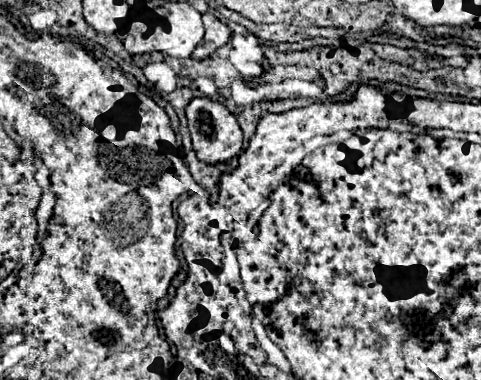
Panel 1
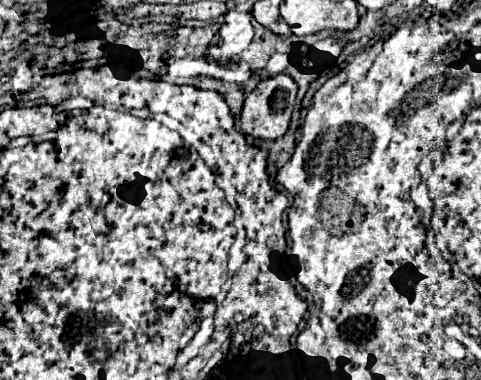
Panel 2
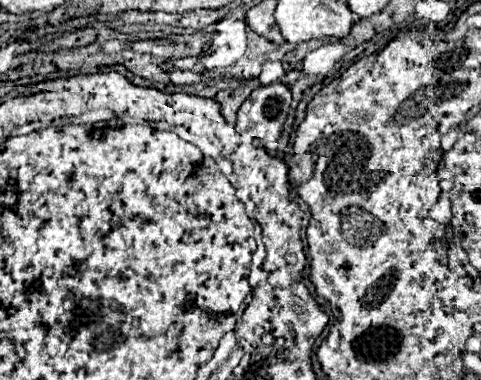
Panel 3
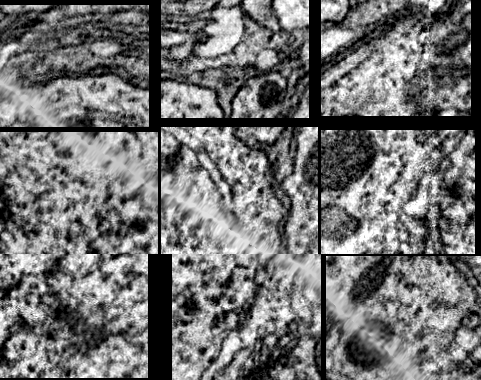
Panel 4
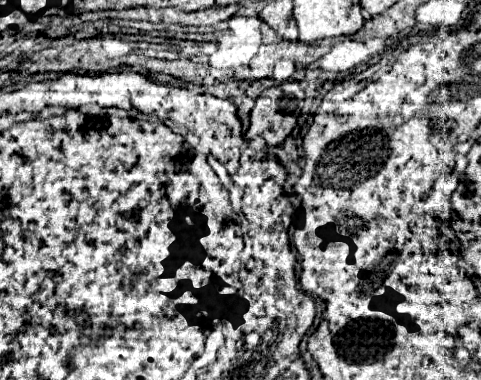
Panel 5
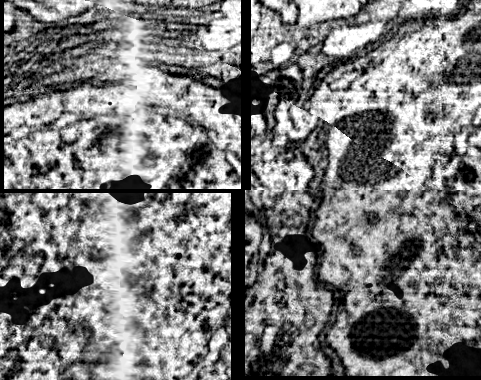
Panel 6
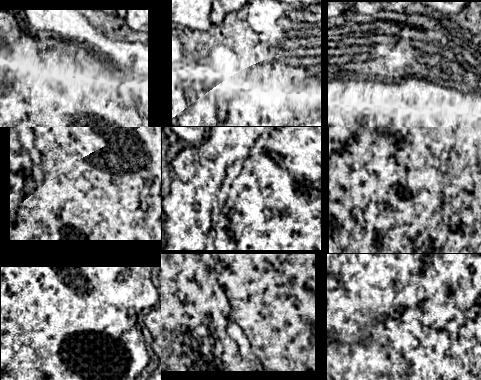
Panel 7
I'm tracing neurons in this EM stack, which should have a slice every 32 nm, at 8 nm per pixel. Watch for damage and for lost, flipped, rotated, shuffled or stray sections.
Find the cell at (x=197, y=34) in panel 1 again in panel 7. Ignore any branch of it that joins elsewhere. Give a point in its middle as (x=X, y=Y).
(x=188, y=1)

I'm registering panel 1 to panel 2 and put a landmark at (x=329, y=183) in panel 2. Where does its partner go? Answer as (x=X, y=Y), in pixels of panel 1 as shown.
(x=136, y=189)

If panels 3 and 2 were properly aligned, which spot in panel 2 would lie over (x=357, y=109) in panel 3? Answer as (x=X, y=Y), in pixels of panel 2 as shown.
(x=364, y=98)

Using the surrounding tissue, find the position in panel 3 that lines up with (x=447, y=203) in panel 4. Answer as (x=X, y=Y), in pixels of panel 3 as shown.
(x=472, y=206)

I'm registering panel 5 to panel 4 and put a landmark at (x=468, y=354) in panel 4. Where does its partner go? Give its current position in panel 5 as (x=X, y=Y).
(x=468, y=356)

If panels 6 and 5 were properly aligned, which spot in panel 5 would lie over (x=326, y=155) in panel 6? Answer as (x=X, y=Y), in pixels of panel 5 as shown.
(x=302, y=157)

